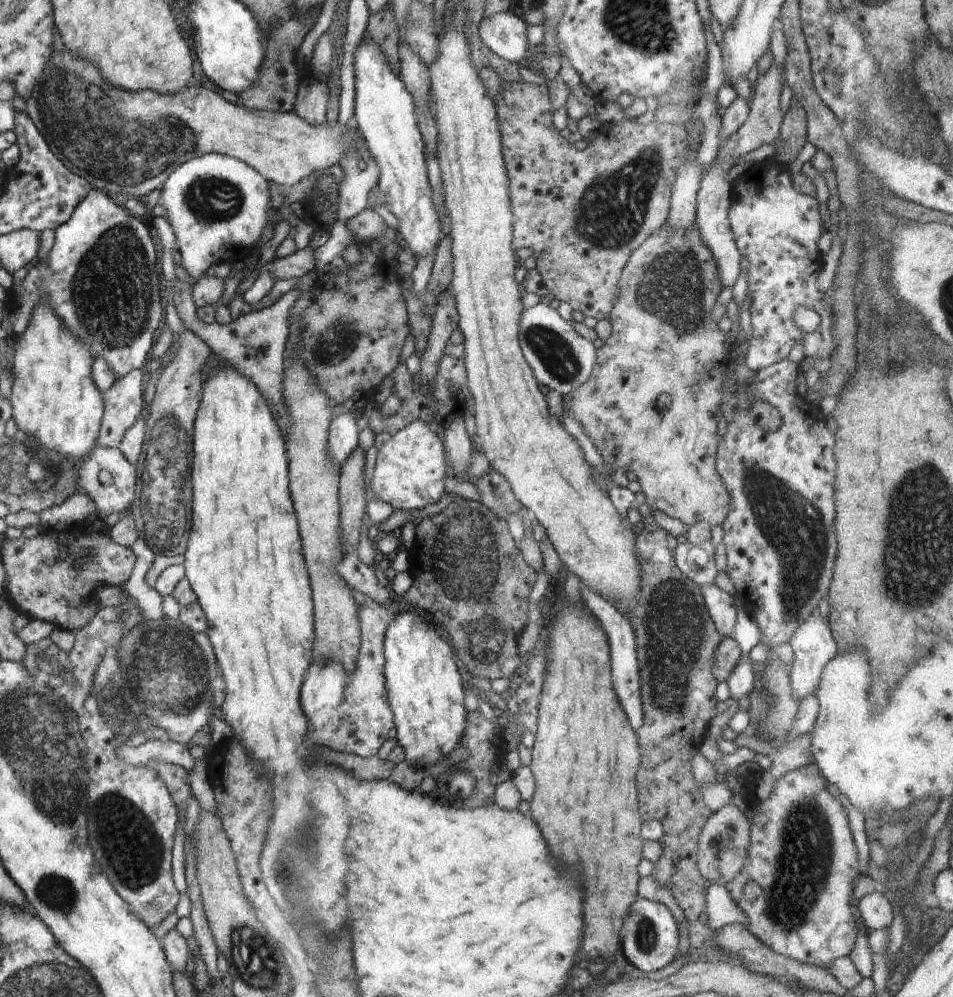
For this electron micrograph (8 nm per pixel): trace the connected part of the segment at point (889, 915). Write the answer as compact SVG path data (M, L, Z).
M881 892L863 896L858 902L858 910L862 917L862 923L870 931L888 929L894 914L893 903Z

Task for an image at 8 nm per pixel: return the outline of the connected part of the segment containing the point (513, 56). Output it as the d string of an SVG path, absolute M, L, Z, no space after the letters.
M512 11L483 17L479 24L480 40L504 60L520 64L526 60L527 23Z

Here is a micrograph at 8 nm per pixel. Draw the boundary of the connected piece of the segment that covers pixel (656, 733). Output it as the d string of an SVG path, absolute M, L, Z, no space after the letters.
M651 520L644 521L644 523L638 528L638 534L636 535L636 558L638 562L642 564L642 574L640 574L640 584L639 591L637 592L637 597L635 602L637 605L633 606L634 614L632 614L632 620L627 620L634 630L634 636L636 636L636 624L638 624L638 640L636 640L636 648L638 648L638 670L640 670L640 688L642 688L642 708L643 708L643 729L640 733L640 738L638 738L638 748L640 748L640 770L638 770L638 778L636 778L636 786L638 786L638 812L642 816L642 820L656 819L662 823L663 826L663 839L660 842L660 847L662 850L662 856L654 862L654 870L652 871L652 878L666 886L668 893L671 897L676 899L680 908L684 911L684 914L689 922L689 941L690 944L702 944L706 938L710 938L711 929L702 923L700 919L700 914L706 910L706 893L707 888L710 883L703 877L700 869L697 865L697 852L699 836L702 832L704 823L710 818L712 814L708 806L702 798L701 788L699 784L694 780L691 771L691 762L693 758L698 754L701 742L704 740L705 730L709 725L709 722L717 715L716 705L717 699L714 695L716 692L717 680L712 674L712 665L715 650L717 646L722 642L723 636L718 632L714 621L709 615L709 610L705 605L704 597L702 596L702 591L700 587L693 583L687 576L685 576L674 562L674 550L678 546L679 542L677 538L671 536L666 530L655 525Z

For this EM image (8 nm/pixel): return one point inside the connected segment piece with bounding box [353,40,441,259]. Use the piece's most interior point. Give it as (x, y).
(384, 109)

